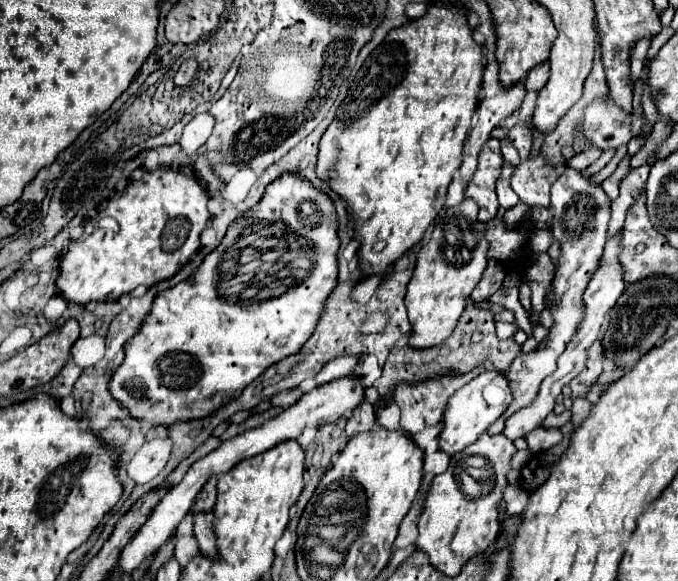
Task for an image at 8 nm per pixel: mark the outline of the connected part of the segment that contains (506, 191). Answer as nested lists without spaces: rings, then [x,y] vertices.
[[[503,163],[501,179],[497,181],[497,197],[499,197],[499,205],[505,209],[513,207],[519,201],[517,193],[511,189],[511,175],[513,175],[513,169],[507,163]]]

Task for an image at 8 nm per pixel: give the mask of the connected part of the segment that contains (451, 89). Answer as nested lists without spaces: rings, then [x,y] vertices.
[[[433,5],[429,7],[429,13],[421,19],[411,21],[407,27],[397,27],[391,29],[385,37],[385,41],[365,59],[363,67],[359,69],[357,77],[353,79],[347,97],[343,99],[343,103],[337,109],[335,119],[331,121],[331,125],[325,129],[321,143],[319,143],[319,155],[317,155],[317,177],[321,181],[325,181],[329,185],[331,191],[335,191],[339,197],[345,199],[345,203],[351,209],[351,217],[355,223],[355,239],[359,243],[359,271],[361,271],[361,279],[367,277],[383,277],[389,271],[389,265],[393,265],[399,257],[403,257],[407,251],[411,251],[425,235],[425,231],[429,229],[429,225],[435,221],[437,213],[443,209],[445,205],[445,195],[447,195],[447,187],[451,183],[453,173],[461,167],[461,157],[463,157],[463,141],[467,137],[467,129],[471,125],[471,117],[473,111],[477,107],[477,99],[475,95],[481,89],[481,77],[483,77],[483,67],[481,67],[481,45],[477,45],[473,41],[473,27],[467,21],[467,15],[453,7],[443,7],[443,5]]]

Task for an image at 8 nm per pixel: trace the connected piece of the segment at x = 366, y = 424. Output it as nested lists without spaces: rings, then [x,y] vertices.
[[[367,401],[357,405],[347,421],[347,435],[353,437],[355,433],[361,433],[361,431],[371,431],[375,427],[375,407],[369,405]]]

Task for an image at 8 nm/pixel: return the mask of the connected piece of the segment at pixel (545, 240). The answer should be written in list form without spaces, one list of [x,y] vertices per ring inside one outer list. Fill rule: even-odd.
[[[549,225],[545,229],[541,229],[541,231],[533,231],[533,237],[531,237],[529,243],[531,243],[531,249],[535,253],[545,253],[549,249],[549,245],[553,243],[553,235],[551,235]]]

